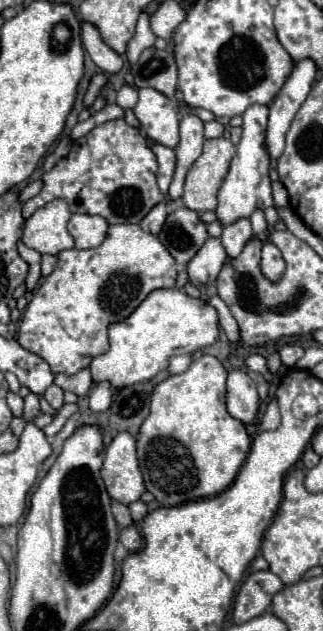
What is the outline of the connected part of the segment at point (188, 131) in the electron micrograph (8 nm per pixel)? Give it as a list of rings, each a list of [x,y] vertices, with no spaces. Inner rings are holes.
[[[185,114],[181,118],[181,140],[179,140],[177,148],[175,148],[177,168],[175,168],[171,188],[169,188],[171,198],[181,198],[185,174],[191,168],[191,164],[201,156],[203,142],[205,142],[203,120],[199,116],[195,116],[195,114]]]

